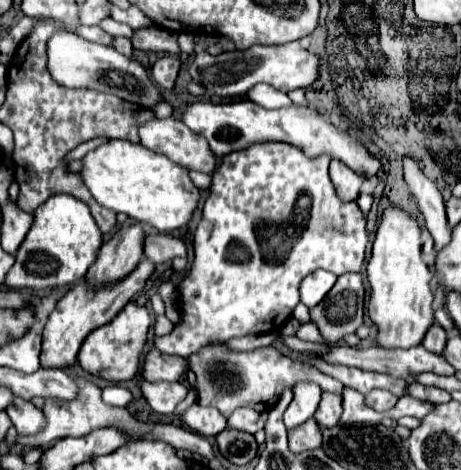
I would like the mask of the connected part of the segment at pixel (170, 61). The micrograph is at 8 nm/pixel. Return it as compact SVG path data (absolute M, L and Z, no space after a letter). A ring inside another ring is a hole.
M163 56L163 58L159 58L159 60L153 64L151 76L153 76L153 80L157 82L159 88L171 90L173 84L175 84L179 66L181 66L181 58L179 58L179 56L175 56L175 58L173 58L173 56Z

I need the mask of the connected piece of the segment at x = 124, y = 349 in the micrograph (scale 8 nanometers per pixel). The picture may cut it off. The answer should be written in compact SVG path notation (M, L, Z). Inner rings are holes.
M131 300L109 324L99 326L85 338L79 350L81 368L93 376L99 374L103 380L109 380L109 382L125 382L135 378L143 364L149 330L151 330L149 310L145 306L139 306L135 300Z

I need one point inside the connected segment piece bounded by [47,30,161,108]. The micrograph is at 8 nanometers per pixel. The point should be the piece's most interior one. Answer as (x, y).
(74, 62)

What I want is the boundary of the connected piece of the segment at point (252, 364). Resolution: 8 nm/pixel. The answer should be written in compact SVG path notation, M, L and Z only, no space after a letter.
M203 346L203 350L199 350L197 354L191 354L189 362L191 362L189 368L197 376L197 386L195 386L199 396L197 402L201 406L219 408L219 412L225 418L239 406L253 408L255 412L265 412L265 410L269 412L277 404L281 392L285 388L293 388L299 382L315 382L321 386L321 390L333 392L333 394L343 392L343 384L339 380L319 370L313 370L313 366L289 360L287 356L279 354L271 346L257 348L253 352L233 352L227 348Z

